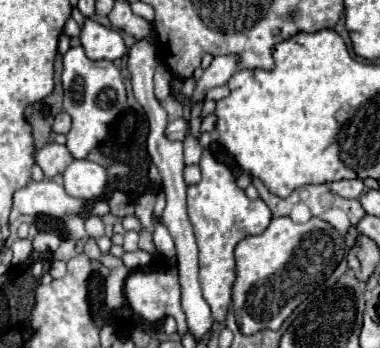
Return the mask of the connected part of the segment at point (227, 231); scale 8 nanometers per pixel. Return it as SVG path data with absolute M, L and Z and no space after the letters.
M210 150L202 152L200 170L202 170L200 184L188 186L188 216L194 226L194 234L200 250L200 286L204 300L210 304L214 320L224 322L232 302L232 286L236 276L234 248L246 236L262 234L272 220L272 212L264 200L260 198L250 200L244 194L244 190L238 188L230 168L218 162L210 154Z

